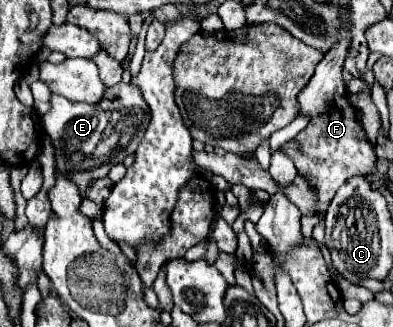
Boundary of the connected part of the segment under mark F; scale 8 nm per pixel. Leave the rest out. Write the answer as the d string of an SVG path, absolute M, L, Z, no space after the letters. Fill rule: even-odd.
M347 24L341 28L339 36L343 36L339 44L335 44L325 54L321 64L317 64L313 78L299 94L299 114L307 116L309 120L307 126L295 138L285 142L281 148L285 156L293 160L293 164L297 166L297 172L303 178L309 178L317 184L317 192L321 198L319 200L321 210L333 200L335 192L343 184L347 184L347 180L351 180L351 176L371 176L377 172L375 146L367 140L367 134L363 132L359 110L347 102L347 88L341 80L343 60L349 48ZM337 102L341 106L337 106Z

